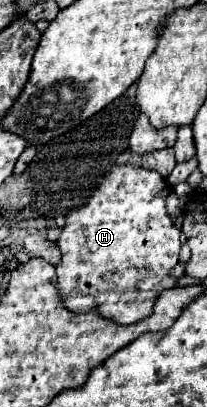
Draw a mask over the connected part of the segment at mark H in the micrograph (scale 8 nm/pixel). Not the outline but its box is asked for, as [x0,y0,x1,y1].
[57,165,179,325]

